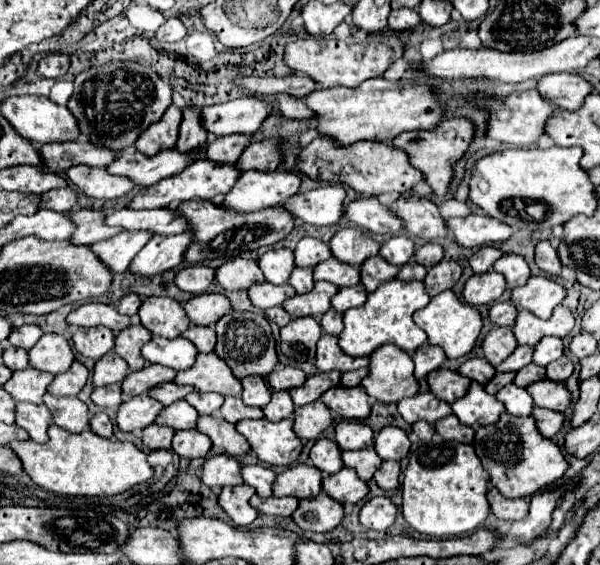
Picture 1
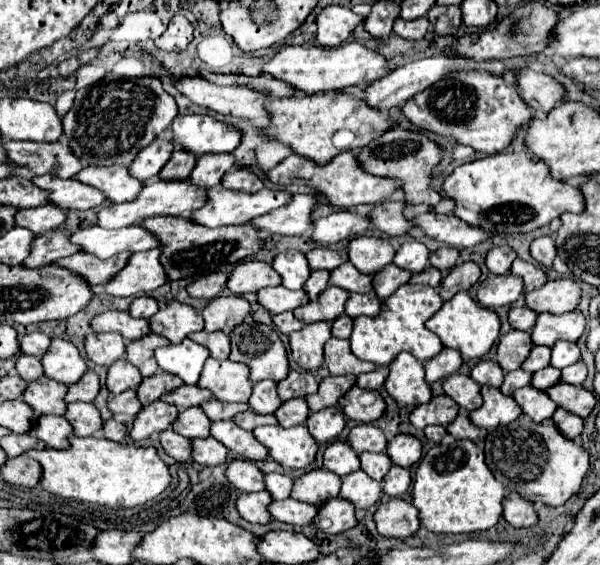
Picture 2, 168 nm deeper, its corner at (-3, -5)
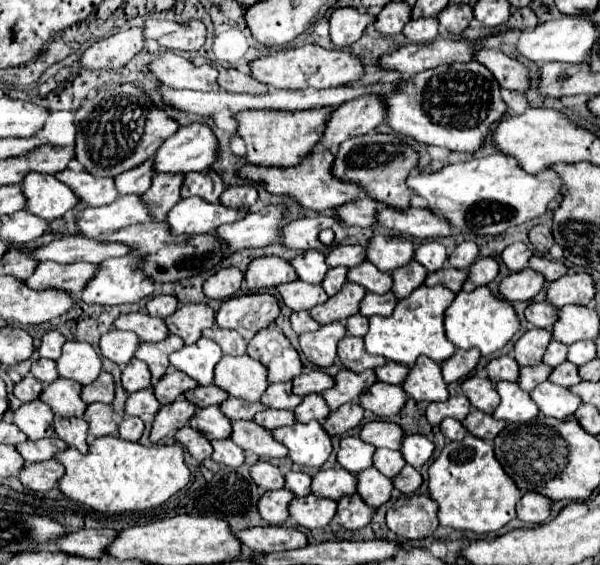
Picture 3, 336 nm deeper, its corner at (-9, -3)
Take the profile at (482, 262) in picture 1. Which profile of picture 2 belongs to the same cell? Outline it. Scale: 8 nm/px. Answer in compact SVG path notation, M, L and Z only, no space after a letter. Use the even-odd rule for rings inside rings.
M498 246L492 248L486 254L486 268L492 274L508 274L510 272L510 264L516 258L516 252L510 246Z

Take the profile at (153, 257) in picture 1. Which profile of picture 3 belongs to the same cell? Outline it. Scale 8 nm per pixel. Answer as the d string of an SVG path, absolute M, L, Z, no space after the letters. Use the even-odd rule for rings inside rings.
M132 254L122 258L110 258L98 264L96 274L86 282L80 298L86 304L102 304L102 306L118 306L126 302L138 302L154 292L154 284L150 278L146 280L146 274L142 274L142 258L134 258Z

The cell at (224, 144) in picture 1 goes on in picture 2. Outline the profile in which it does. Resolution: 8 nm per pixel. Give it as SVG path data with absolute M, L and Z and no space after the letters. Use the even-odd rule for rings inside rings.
M208 152L196 160L196 166L192 170L192 184L200 188L214 188L220 184L222 176L234 166L234 154L228 152Z

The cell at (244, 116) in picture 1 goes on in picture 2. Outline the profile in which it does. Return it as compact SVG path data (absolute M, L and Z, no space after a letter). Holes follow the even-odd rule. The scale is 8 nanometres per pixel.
M178 116L172 122L174 148L184 148L196 156L206 152L234 152L242 140L242 130L212 116Z

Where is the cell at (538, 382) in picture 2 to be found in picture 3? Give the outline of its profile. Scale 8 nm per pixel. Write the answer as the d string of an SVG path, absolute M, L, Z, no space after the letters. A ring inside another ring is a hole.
M564 362L558 368L554 368L548 380L554 384L560 384L560 386L566 386L566 388L582 382L582 378L578 376L578 366L572 362Z

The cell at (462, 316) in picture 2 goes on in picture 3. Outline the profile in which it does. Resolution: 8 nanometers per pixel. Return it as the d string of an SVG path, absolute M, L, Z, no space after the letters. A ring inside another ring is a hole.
M482 286L472 292L456 294L456 300L446 310L444 328L446 328L446 336L450 338L450 342L454 342L456 348L462 348L462 350L478 348L482 356L488 356L504 348L512 340L512 336L520 328L520 320L516 316L514 306L508 300L494 296L488 286Z

